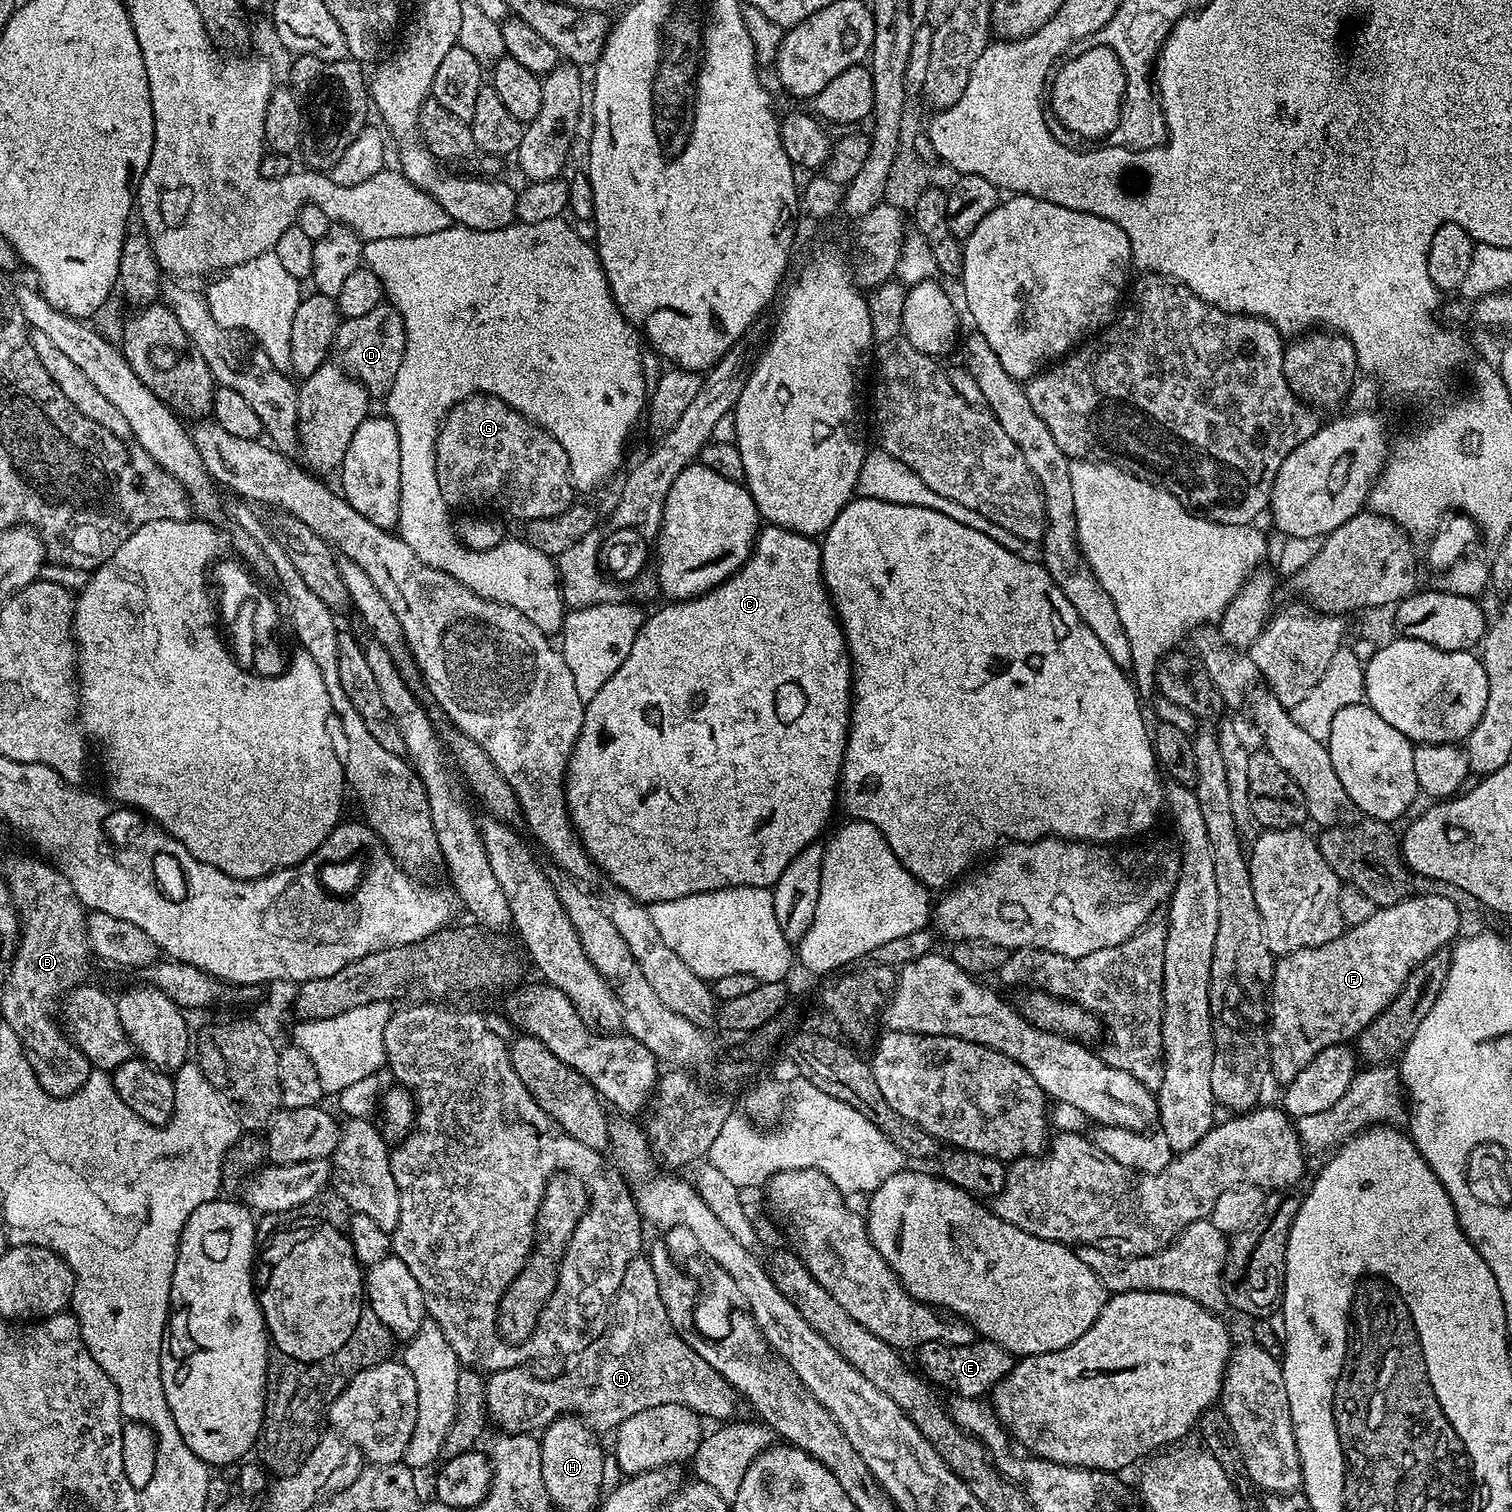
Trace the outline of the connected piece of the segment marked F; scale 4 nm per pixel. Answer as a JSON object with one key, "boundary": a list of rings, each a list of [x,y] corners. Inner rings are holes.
{"boundary":[[[1413,894],[1409,896],[1408,899],[1398,902],[1389,908],[1377,908],[1374,914],[1370,914],[1370,918],[1366,922],[1351,925],[1341,936],[1334,938],[1330,942],[1326,942],[1322,946],[1303,948],[1297,952],[1290,952],[1286,956],[1279,957],[1279,959],[1275,961],[1272,970],[1268,1022],[1266,1025],[1268,1030],[1268,1059],[1270,1061],[1271,1075],[1276,1075],[1277,1078],[1280,1079],[1279,1083],[1281,1085],[1289,1084],[1322,1050],[1326,1050],[1335,1044],[1355,1041],[1360,1033],[1364,1031],[1364,1028],[1370,1026],[1370,1022],[1374,1018],[1378,1018],[1378,1014],[1382,1014],[1390,1001],[1400,993],[1402,986],[1408,982],[1412,971],[1422,962],[1426,962],[1430,958],[1430,954],[1434,954],[1435,951],[1440,949],[1447,949],[1449,945],[1457,939],[1456,931],[1458,931],[1459,928],[1460,908],[1450,897],[1419,896],[1419,894]]]}

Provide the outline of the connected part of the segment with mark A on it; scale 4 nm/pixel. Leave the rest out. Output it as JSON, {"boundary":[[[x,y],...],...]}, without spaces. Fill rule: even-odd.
{"boundary":[[[637,1258],[626,1266],[626,1274],[622,1274],[620,1288],[610,1309],[607,1328],[590,1346],[586,1346],[575,1357],[573,1368],[565,1370],[561,1376],[553,1380],[543,1380],[540,1376],[528,1372],[527,1367],[507,1368],[501,1372],[493,1372],[486,1380],[486,1406],[488,1419],[500,1427],[504,1434],[513,1432],[539,1433],[561,1416],[575,1414],[593,1429],[609,1428],[615,1430],[626,1418],[630,1418],[648,1407],[660,1406],[662,1403],[678,1403],[700,1414],[712,1422],[728,1422],[737,1415],[736,1400],[738,1393],[727,1380],[693,1350],[687,1339],[679,1336],[670,1326],[670,1318],[666,1314],[666,1306],[662,1306],[662,1294],[658,1294],[658,1278],[652,1269],[652,1261],[648,1258]]]}

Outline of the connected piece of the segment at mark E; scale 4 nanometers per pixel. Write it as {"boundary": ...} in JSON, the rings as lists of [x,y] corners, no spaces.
{"boundary":[[[983,1338],[977,1339],[966,1346],[950,1346],[942,1342],[926,1342],[919,1348],[918,1356],[920,1356],[921,1368],[919,1368],[919,1371],[933,1385],[948,1383],[953,1388],[951,1391],[955,1395],[971,1396],[973,1398],[987,1397],[992,1389],[996,1387],[996,1384],[1002,1382],[1006,1378],[1006,1374],[1010,1374],[1014,1363],[1014,1357],[1011,1352]]]}

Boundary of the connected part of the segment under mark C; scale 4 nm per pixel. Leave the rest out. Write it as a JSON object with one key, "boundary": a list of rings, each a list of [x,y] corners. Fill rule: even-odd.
{"boundary":[[[777,524],[761,527],[756,543],[752,545],[751,556],[730,579],[708,592],[703,592],[700,596],[695,596],[692,600],[665,603],[665,608],[658,609],[653,616],[649,615],[638,630],[634,644],[630,647],[630,654],[626,655],[626,660],[622,662],[618,670],[614,671],[614,674],[610,675],[610,678],[607,678],[605,685],[598,690],[598,694],[585,703],[582,730],[578,734],[576,745],[568,759],[568,772],[564,776],[564,797],[568,803],[568,816],[572,820],[576,835],[580,838],[580,844],[586,850],[588,857],[592,859],[592,863],[617,888],[630,894],[645,906],[686,898],[690,894],[699,892],[713,892],[719,888],[737,888],[738,886],[771,888],[781,874],[793,867],[792,859],[811,840],[819,838],[820,831],[827,826],[828,819],[832,816],[832,811],[838,808],[840,771],[844,765],[844,751],[848,741],[848,721],[852,715],[852,658],[848,655],[848,643],[844,641],[844,630],[836,618],[836,609],[832,607],[832,597],[829,596],[828,589],[824,587],[824,575],[820,572],[820,550],[821,545],[813,537],[803,536],[788,528],[780,528]]]}

